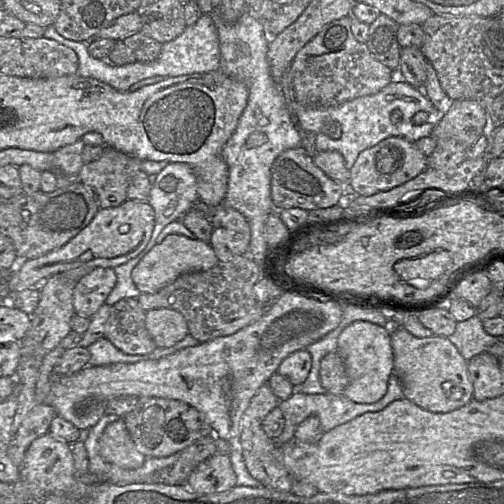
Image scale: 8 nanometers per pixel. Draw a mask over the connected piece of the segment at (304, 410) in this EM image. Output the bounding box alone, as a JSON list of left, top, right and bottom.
[272,371,405,447]

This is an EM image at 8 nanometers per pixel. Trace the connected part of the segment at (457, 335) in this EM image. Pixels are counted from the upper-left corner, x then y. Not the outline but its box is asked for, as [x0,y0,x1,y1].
[448,315,499,361]

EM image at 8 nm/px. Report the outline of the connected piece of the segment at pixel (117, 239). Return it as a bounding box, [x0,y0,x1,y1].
[9,199,154,291]

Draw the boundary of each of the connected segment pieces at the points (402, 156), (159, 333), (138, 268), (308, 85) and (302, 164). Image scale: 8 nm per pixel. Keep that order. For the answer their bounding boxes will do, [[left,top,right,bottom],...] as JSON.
[[349,136,428,196],[145,308,189,348],[131,234,218,293],[290,15,392,108],[271,147,342,211]]

